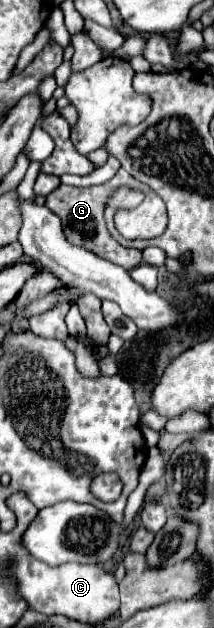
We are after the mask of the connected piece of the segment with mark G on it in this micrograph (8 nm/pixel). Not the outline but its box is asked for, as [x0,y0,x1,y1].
[45,168,145,270]

